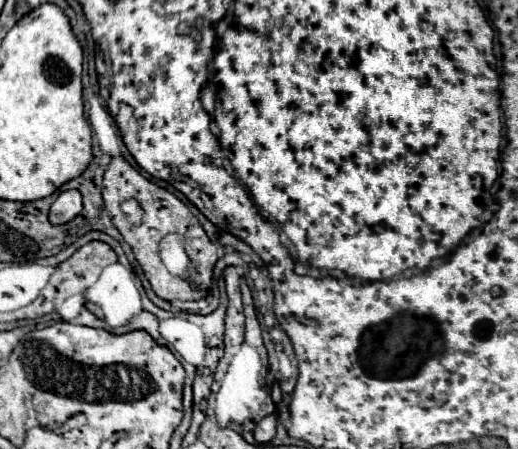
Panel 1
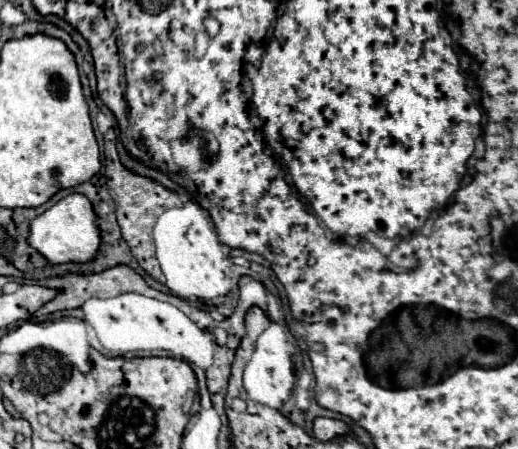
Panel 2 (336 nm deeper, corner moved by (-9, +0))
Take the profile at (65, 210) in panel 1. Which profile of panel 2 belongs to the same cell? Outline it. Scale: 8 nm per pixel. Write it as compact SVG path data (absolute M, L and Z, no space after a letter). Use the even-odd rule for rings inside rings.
M68 194L66 198L56 202L50 210L46 210L44 214L32 220L28 242L40 254L44 254L52 264L88 262L94 258L100 244L100 234L94 220L96 220L96 214L92 210L90 200L82 194Z

